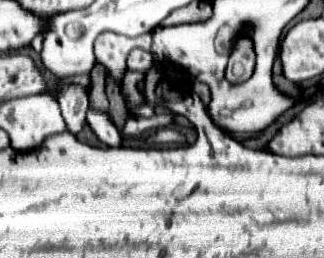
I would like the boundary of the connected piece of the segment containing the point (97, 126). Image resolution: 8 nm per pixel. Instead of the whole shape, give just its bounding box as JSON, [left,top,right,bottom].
[88,108,122,146]

